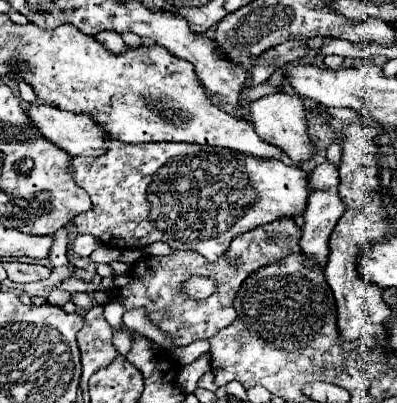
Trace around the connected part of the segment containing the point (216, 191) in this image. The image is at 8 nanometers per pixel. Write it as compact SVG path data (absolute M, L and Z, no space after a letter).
M106 140L106 152L98 158L72 158L70 160L70 170L72 176L76 180L78 186L82 186L90 198L92 198L92 210L86 214L78 214L72 220L72 226L76 232L80 234L92 234L94 238L98 238L102 244L112 246L112 248L146 248L148 244L154 242L164 242L174 250L194 250L200 252L202 256L206 256L210 262L214 262L220 254L226 252L226 248L230 246L232 238L236 238L242 232L248 232L256 226L262 226L270 220L276 218L284 218L284 216L296 216L300 212L304 212L306 208L306 200L308 200L308 182L306 182L306 172L302 172L298 166L286 166L282 160L260 160L260 158L252 158L246 154L238 154L226 148L212 148L212 146L198 146L198 144L170 144L170 142L158 142L158 144L126 144L126 142L118 142L118 140Z

